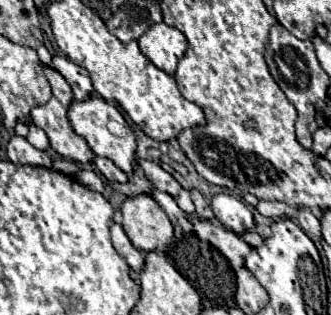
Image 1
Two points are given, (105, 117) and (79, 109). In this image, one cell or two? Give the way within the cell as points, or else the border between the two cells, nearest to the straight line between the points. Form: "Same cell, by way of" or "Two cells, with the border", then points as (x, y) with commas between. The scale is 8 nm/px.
Same cell, by way of (99, 110)

